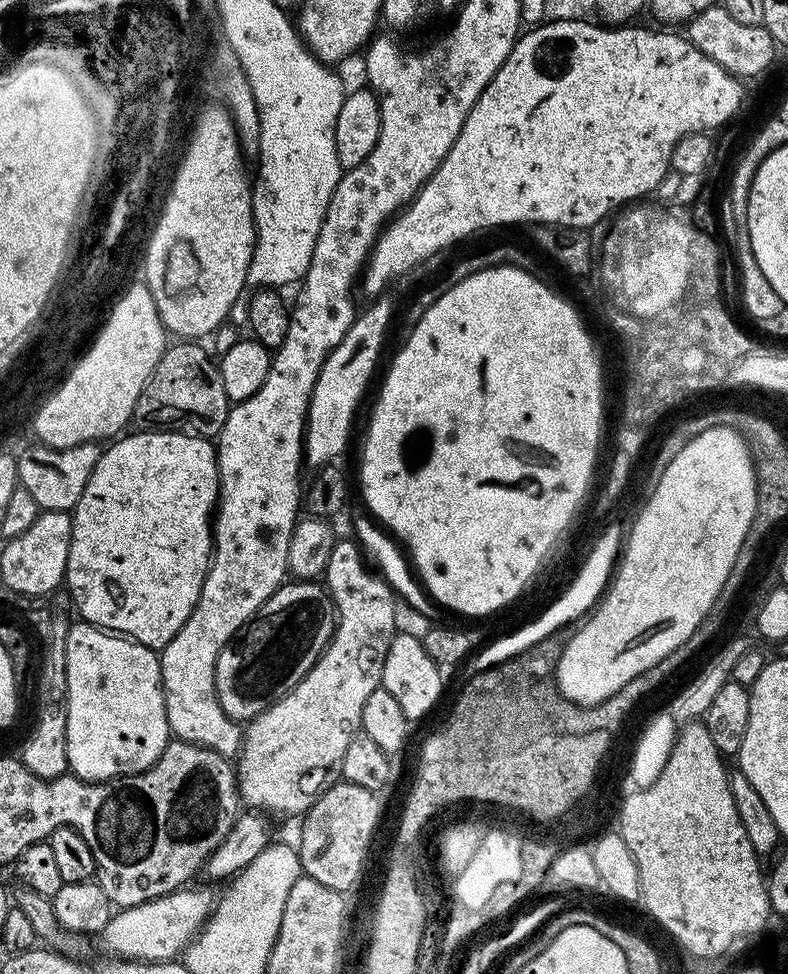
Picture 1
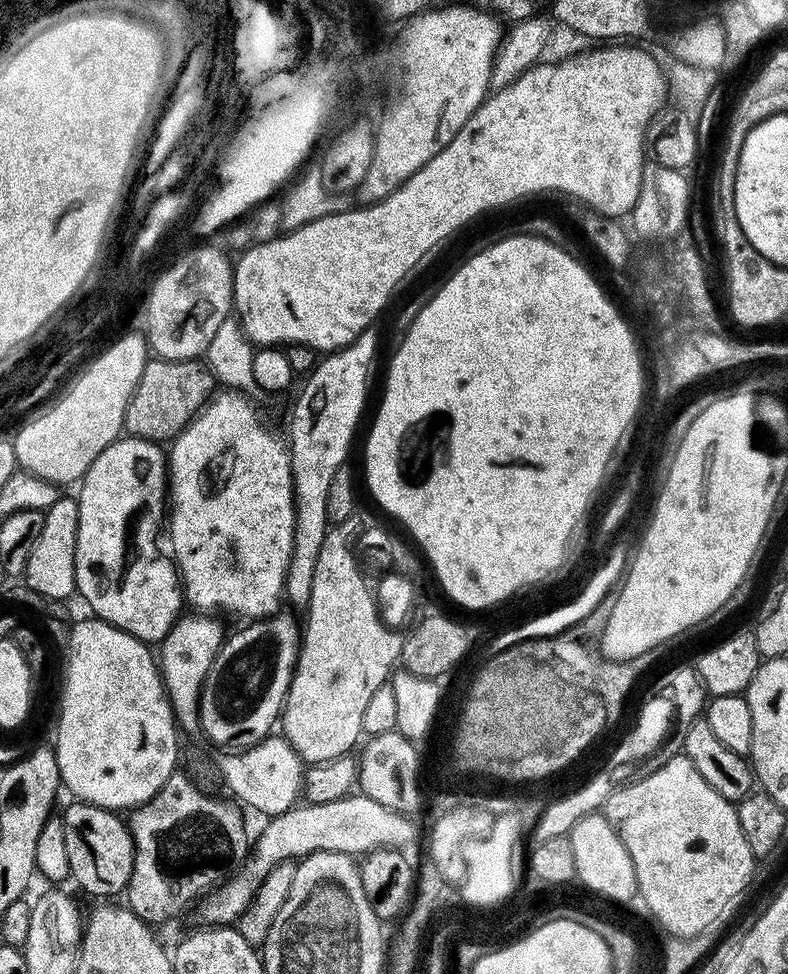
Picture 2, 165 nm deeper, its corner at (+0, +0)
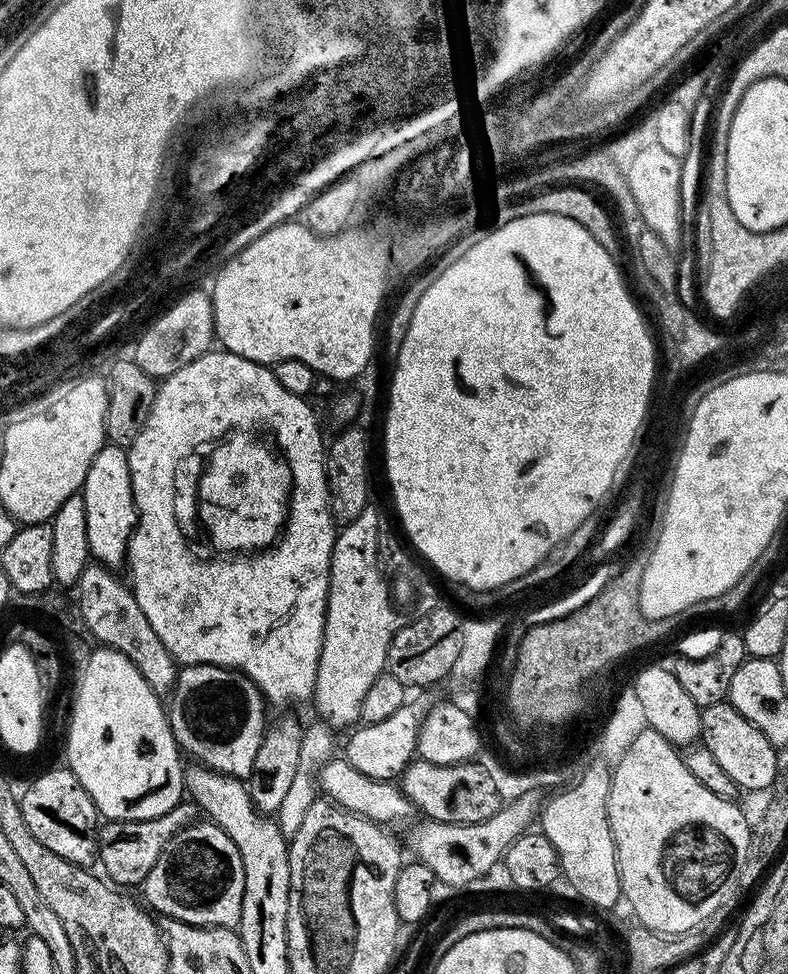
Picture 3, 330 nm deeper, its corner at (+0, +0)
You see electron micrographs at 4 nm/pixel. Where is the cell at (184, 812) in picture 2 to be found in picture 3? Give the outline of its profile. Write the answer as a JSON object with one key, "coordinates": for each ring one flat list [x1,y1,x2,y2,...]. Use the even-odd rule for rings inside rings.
{"coordinates":[[213,822,205,823,189,824,181,832,176,832,169,838,158,862,144,880,142,891,148,899,147,907,153,913,161,912,159,914,161,917,195,924,198,928,235,929,239,925,242,914,242,890,244,889,242,858,239,857,238,846,218,825]]}

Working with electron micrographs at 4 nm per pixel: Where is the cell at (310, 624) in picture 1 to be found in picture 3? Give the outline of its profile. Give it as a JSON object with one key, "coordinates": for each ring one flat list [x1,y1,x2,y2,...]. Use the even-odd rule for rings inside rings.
{"coordinates":[[213,664,181,667,166,704,168,725,181,753,222,775,239,778,251,774,254,758,262,746,266,731,264,708,264,695,254,681,234,668]]}

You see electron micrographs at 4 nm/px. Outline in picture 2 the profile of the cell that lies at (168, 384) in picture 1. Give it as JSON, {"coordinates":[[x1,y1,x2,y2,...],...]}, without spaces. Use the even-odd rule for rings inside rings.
{"coordinates":[[149,359,148,364,142,370,142,378,138,378,138,386,126,406,123,431,130,436,137,436,143,440,153,442,168,442,173,436,177,436,187,424,196,417,208,402,208,397,213,395,214,377,212,372,199,359,194,360,162,360]]}

